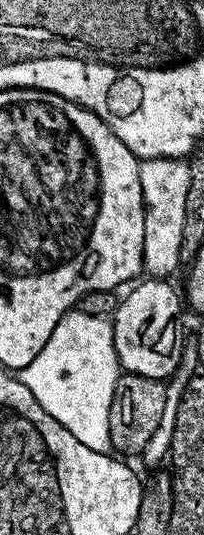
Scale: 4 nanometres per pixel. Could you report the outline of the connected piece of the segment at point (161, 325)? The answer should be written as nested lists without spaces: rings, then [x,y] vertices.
[[[142,281],[131,287],[136,289],[128,288],[127,298],[124,301],[122,298],[115,306],[113,328],[117,359],[128,373],[167,379],[179,366],[181,356],[181,344],[179,345],[181,297],[180,294],[179,297],[175,294],[174,287],[167,281]]]

